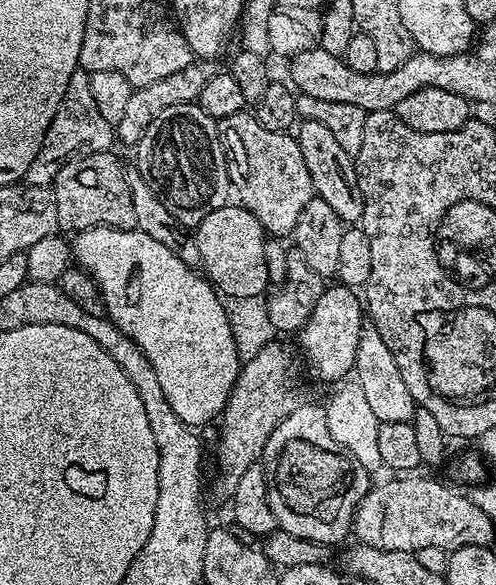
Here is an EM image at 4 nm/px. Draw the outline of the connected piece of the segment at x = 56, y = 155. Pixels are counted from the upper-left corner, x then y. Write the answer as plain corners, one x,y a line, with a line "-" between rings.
77,70
71,73
71,81
67,85
67,93
63,93
63,101
51,117
51,125
43,137
43,145
39,153
35,153
35,161
27,169
24,182
40,187
48,187
70,159
108,151
115,143
115,127
104,119
103,113
95,106
95,97
91,93
90,72

